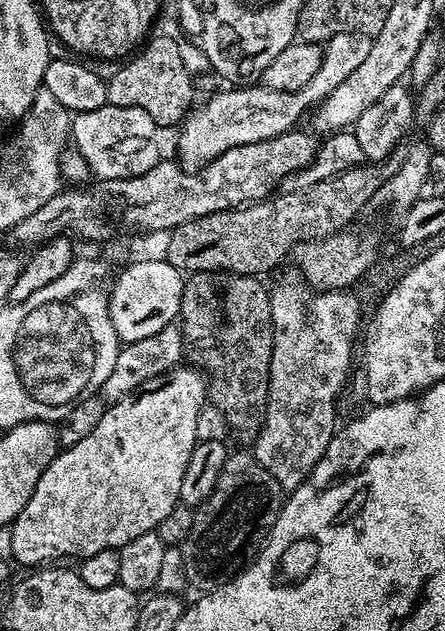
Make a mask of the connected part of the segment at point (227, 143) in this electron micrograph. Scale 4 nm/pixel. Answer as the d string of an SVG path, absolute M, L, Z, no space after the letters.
M361 33L334 35L323 46L322 67L314 71L314 79L293 93L263 87L228 87L225 93L214 94L205 105L197 104L184 118L178 129L180 138L176 141L175 156L185 169L200 169L206 163L218 159L222 151L230 151L230 147L258 143L262 139L288 132L297 126L299 121L296 120L304 112L307 114L313 107L319 106L330 95L330 91L334 91L334 87L350 79L350 74L366 60L366 55L370 55L371 46L372 38Z

